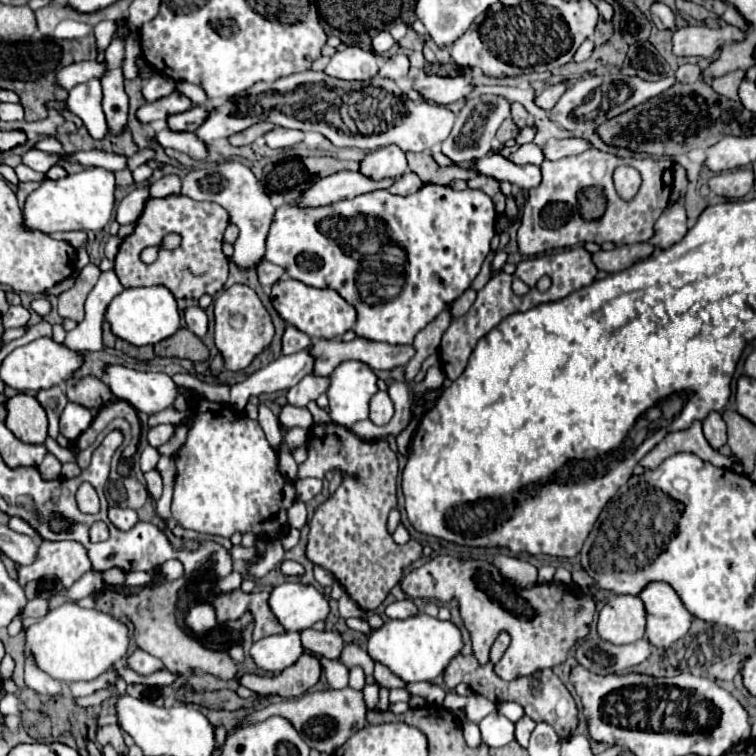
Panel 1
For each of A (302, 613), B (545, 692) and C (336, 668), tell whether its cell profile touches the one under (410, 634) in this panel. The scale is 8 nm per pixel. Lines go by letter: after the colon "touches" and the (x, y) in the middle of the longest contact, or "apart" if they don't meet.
A: apart
B: touches (449, 663)
C: apart

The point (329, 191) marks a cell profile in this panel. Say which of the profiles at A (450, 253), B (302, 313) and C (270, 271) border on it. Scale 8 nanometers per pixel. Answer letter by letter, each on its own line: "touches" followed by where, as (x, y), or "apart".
A: touches (339, 200)
B: apart
C: apart

